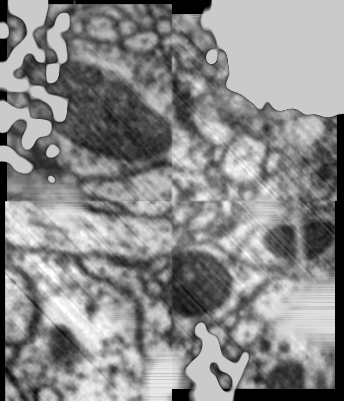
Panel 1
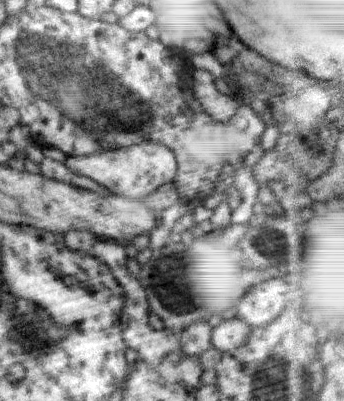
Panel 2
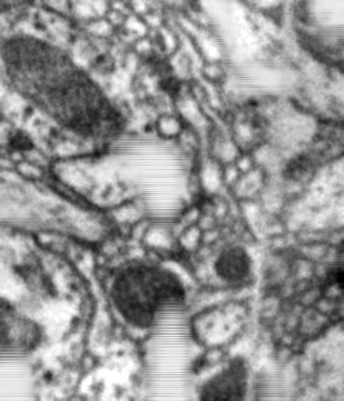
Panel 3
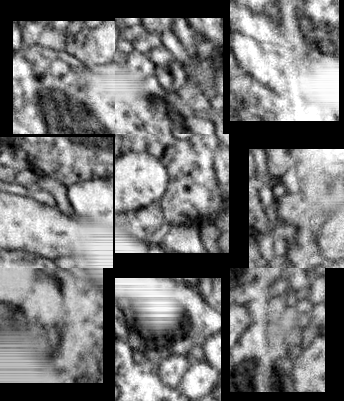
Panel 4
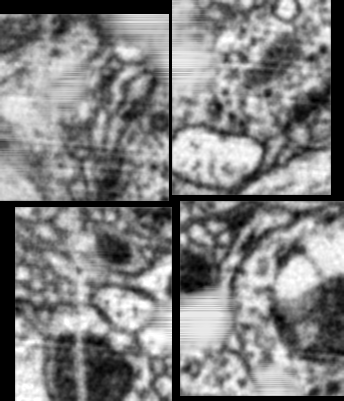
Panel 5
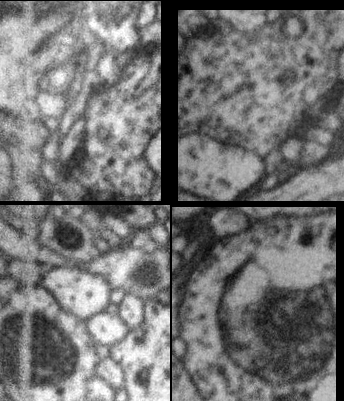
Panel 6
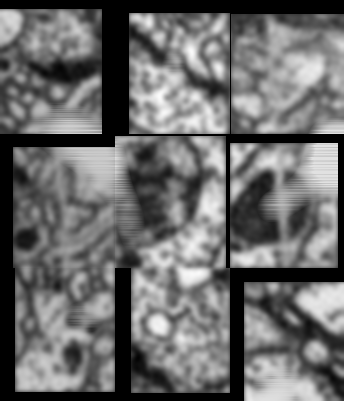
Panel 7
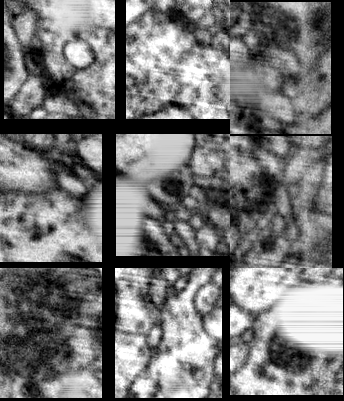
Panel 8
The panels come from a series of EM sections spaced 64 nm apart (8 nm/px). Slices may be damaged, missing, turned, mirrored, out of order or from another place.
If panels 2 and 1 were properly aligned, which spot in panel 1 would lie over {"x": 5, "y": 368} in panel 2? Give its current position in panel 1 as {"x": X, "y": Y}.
{"x": 34, "y": 393}

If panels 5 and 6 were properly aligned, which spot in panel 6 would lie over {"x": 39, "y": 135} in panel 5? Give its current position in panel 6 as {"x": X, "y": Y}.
{"x": 12, "y": 105}

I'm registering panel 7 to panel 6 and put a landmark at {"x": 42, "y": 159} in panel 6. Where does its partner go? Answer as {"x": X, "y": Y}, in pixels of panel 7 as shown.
{"x": 41, "y": 162}

